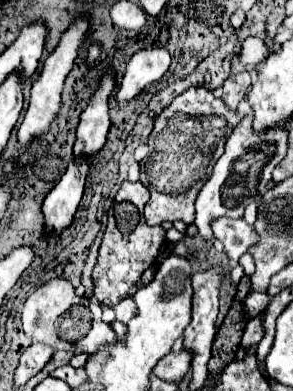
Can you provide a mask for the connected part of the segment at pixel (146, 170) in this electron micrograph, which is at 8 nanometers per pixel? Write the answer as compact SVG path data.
M203 86L189 88L179 94L155 118L155 128L149 136L149 154L141 160L139 178L139 182L151 192L143 212L149 226L157 226L165 220L193 224L195 198L201 186L209 180L213 164L223 154L225 140L243 118L243 112L229 110L223 100L215 98L213 92Z

